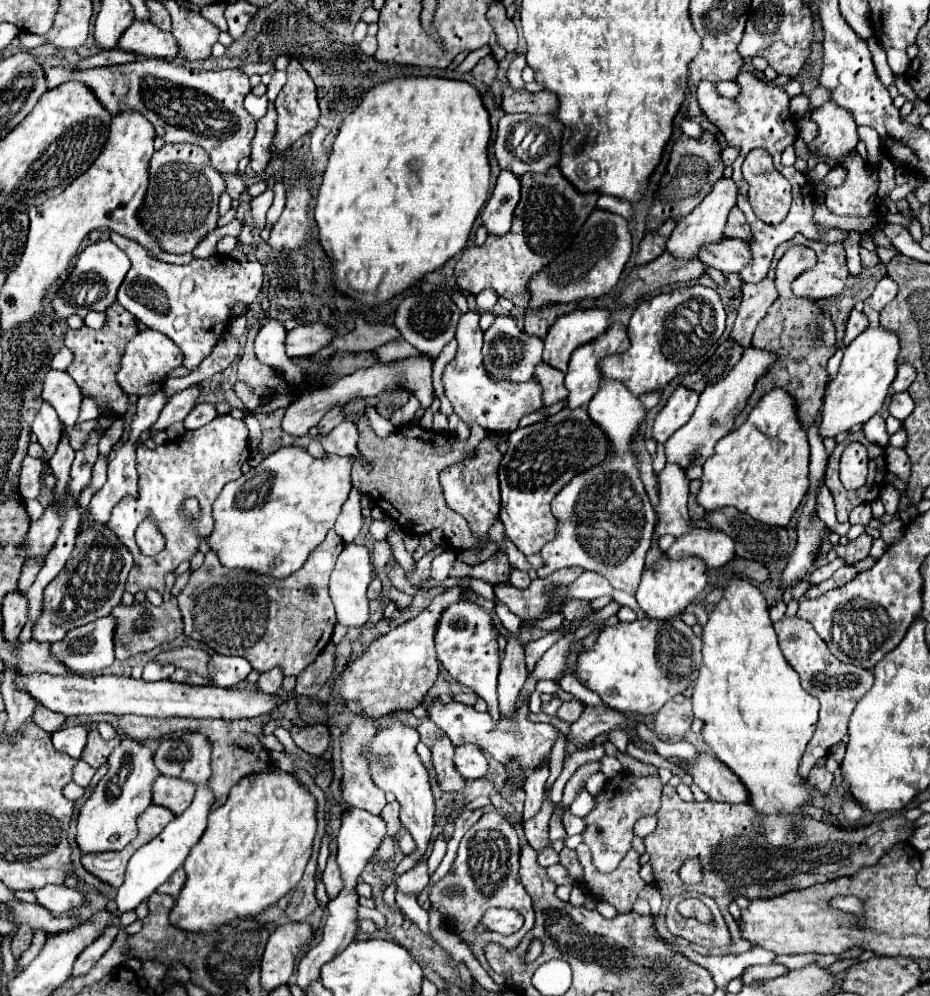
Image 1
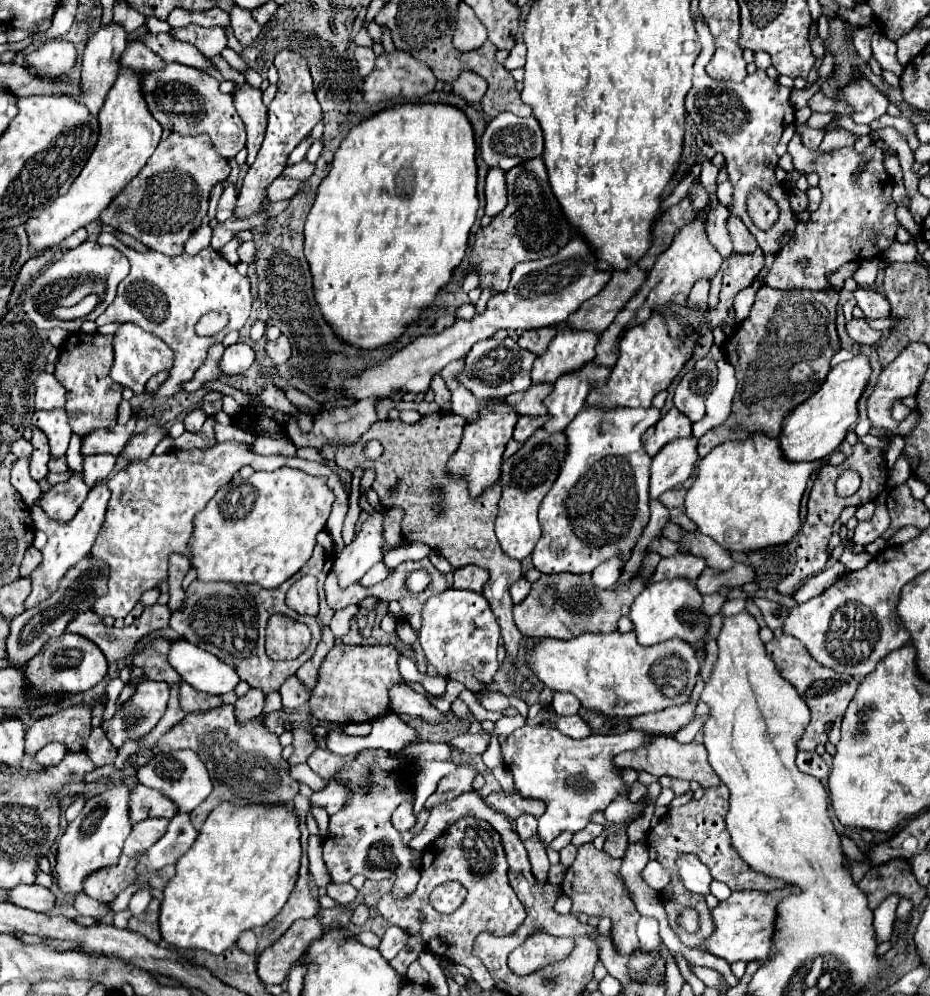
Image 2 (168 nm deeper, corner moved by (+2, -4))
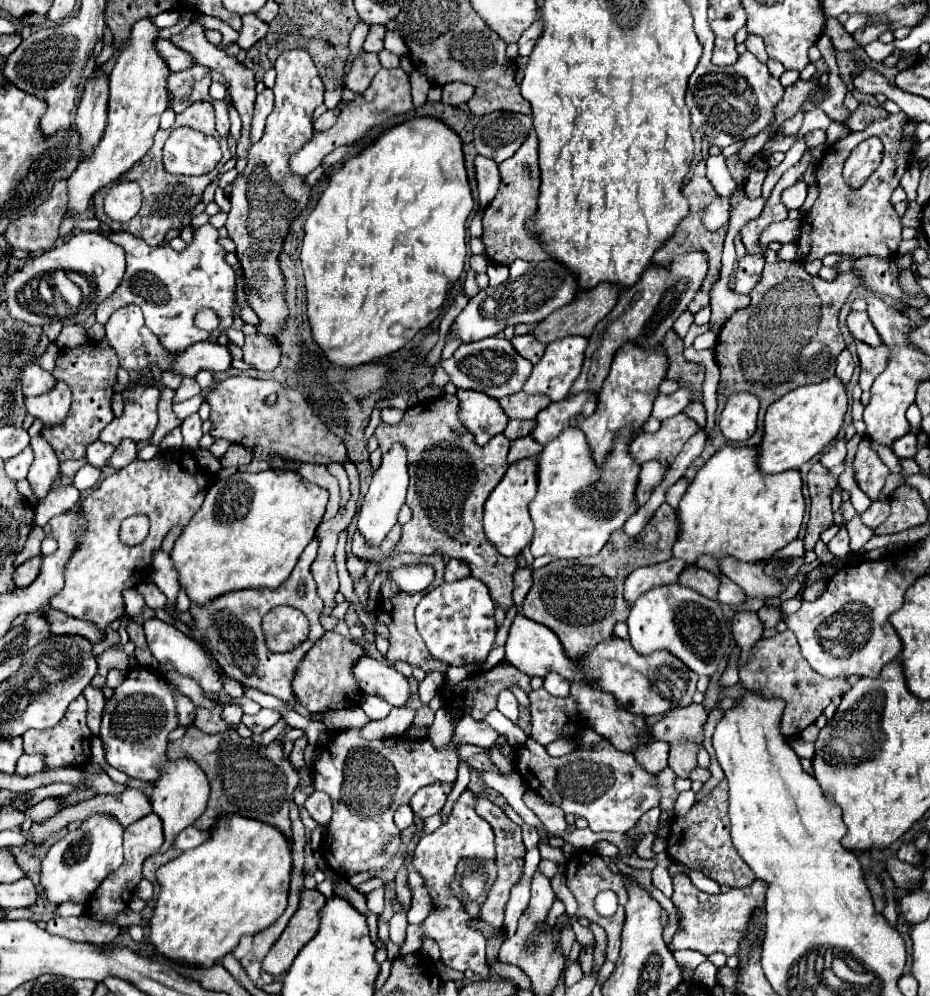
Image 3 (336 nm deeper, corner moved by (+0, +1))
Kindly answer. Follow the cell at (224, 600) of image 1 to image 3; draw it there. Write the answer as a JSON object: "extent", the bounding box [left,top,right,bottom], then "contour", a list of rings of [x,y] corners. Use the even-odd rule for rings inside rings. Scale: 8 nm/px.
{"extent":[189,539,325,703],"contour":[[[313,539],[309,543],[309,547],[301,553],[291,577],[281,587],[277,587],[273,591],[271,589],[233,591],[233,593],[219,597],[217,601],[211,601],[205,607],[191,605],[191,609],[189,609],[189,613],[195,617],[195,625],[191,627],[191,631],[197,637],[205,639],[209,653],[217,659],[217,663],[223,667],[223,671],[229,677],[237,679],[243,687],[259,689],[263,693],[283,699],[285,703],[289,703],[293,699],[291,679],[295,675],[297,665],[301,663],[303,655],[311,649],[311,645],[325,633],[325,629],[319,623],[319,613],[323,611],[323,601],[317,595],[315,581],[309,571],[309,565],[315,561],[315,557],[317,557],[317,539]],[[299,587],[305,589],[303,595],[299,595]],[[277,605],[291,605],[291,607],[303,611],[303,615],[309,619],[309,637],[297,649],[293,649],[293,653],[273,653],[265,645],[261,619],[267,611],[271,611]]]}

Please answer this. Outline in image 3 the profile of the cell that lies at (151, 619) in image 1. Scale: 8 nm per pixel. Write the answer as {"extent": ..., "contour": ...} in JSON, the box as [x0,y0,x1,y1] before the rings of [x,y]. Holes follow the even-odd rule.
{"extent":[43,607,101,643],"contour":[[[43,607],[43,617],[49,623],[49,631],[53,635],[81,635],[85,639],[89,639],[91,643],[99,643],[101,641],[101,631],[95,629],[91,623],[81,621],[81,619],[73,619],[57,609],[51,607]]]}

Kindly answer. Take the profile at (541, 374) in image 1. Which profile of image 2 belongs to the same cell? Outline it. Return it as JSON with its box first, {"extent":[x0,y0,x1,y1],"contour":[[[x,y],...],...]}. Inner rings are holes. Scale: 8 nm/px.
{"extent":[507,382,553,416],"contour":[[[541,382],[539,386],[531,386],[523,392],[515,392],[511,396],[507,396],[507,402],[511,402],[519,414],[527,414],[527,416],[541,416],[547,414],[547,406],[543,406],[543,400],[551,394],[553,384],[549,382]]]}

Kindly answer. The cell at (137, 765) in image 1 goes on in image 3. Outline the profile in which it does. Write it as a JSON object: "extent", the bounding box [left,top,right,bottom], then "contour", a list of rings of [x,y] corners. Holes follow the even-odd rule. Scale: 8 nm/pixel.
{"extent":[41,815,123,903],"contour":[[[93,815],[73,833],[59,839],[41,861],[41,889],[47,901],[87,903],[101,881],[123,863],[123,827],[109,815]]]}

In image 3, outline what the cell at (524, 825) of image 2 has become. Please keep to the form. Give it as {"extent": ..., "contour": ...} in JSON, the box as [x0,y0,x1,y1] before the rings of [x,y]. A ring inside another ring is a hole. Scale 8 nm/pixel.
{"extent":[523,825,539,849],"contour":[[[523,825],[523,843],[527,849],[537,847],[537,843],[539,843],[539,833],[529,825]]]}

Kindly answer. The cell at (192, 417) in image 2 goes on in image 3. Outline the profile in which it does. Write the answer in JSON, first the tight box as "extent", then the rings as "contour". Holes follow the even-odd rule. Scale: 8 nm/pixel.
{"extent":[181,413,201,451],"contour":[[[197,413],[189,415],[183,419],[181,423],[181,433],[183,433],[183,447],[191,449],[191,451],[197,451],[199,447],[199,439],[201,439],[201,419]]]}

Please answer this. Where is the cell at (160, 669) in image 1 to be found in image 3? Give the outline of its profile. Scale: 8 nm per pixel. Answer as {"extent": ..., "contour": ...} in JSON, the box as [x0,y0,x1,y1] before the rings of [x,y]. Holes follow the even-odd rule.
{"extent":[99,667,177,783],"contour":[[[133,667],[103,707],[99,737],[103,741],[107,763],[133,779],[153,783],[161,775],[161,763],[167,761],[167,737],[177,725],[175,695],[165,677],[147,667]]]}

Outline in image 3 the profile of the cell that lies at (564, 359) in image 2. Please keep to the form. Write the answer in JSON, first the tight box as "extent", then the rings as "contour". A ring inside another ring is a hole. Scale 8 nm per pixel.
{"extent":[523,337,585,403],"contour":[[[565,337],[547,345],[541,361],[533,365],[523,391],[529,395],[547,395],[553,403],[565,399],[581,373],[585,347],[585,337]]]}

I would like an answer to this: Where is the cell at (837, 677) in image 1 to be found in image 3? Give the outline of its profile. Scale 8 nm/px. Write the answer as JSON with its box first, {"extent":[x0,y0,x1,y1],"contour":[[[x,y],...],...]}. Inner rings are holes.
{"extent":[739,629,851,737],"contour":[[[789,629],[777,633],[769,639],[759,639],[751,651],[751,659],[745,667],[739,669],[739,679],[743,685],[753,691],[761,693],[763,697],[779,697],[785,701],[785,709],[781,715],[781,733],[785,737],[797,737],[807,725],[815,723],[815,719],[823,713],[823,709],[831,703],[833,697],[843,697],[851,687],[849,681],[841,679],[827,679],[815,673],[807,661],[803,659],[797,639]]]}

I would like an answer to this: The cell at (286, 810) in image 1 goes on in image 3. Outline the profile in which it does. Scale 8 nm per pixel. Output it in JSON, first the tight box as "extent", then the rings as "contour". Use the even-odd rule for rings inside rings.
{"extent":[147,815,291,967],"contour":[[[223,815],[211,829],[209,841],[185,851],[181,857],[157,869],[157,883],[161,893],[149,919],[147,943],[153,945],[157,957],[177,965],[213,967],[217,959],[231,953],[243,935],[257,935],[281,917],[287,907],[289,879],[291,879],[291,845],[271,825],[241,815]]]}

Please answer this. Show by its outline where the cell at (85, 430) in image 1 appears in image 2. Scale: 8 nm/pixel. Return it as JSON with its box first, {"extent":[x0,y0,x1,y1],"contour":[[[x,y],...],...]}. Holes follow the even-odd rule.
{"extent":[81,418,135,458],"contour":[[[133,418],[127,426],[117,426],[117,430],[93,430],[91,434],[87,434],[87,438],[83,438],[81,454],[83,454],[83,458],[93,456],[93,454],[103,454],[103,452],[117,456],[133,432],[135,432]]]}

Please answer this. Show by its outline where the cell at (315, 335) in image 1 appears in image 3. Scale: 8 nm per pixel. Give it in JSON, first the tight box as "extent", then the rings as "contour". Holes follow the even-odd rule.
{"extent":[243,335,281,373],"contour":[[[247,335],[243,343],[243,361],[255,371],[271,373],[281,359],[281,349],[277,341],[269,341],[259,335]]]}

